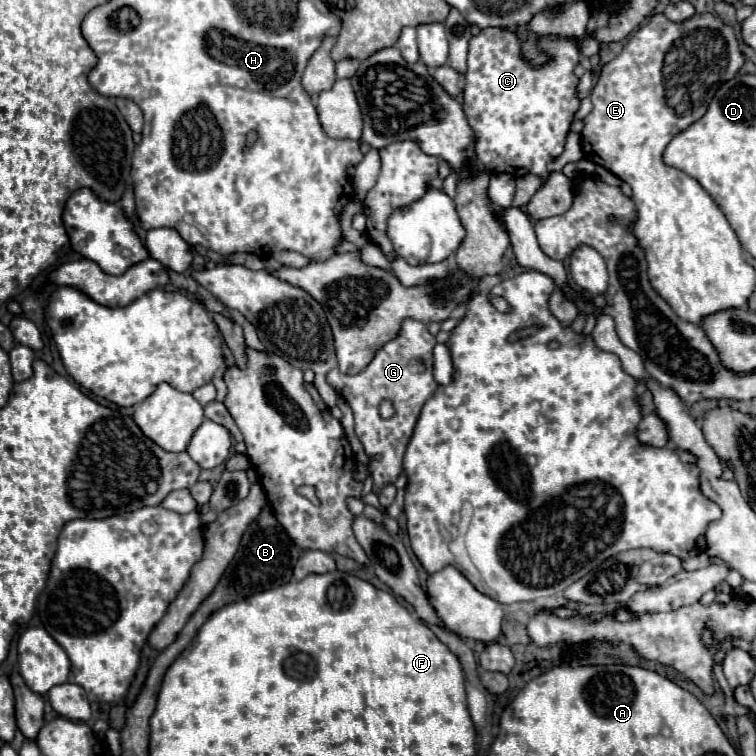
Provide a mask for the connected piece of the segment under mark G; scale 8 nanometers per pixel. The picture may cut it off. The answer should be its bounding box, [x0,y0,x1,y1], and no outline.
[327,319,437,493]

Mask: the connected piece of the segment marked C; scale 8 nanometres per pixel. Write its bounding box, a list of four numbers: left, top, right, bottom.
[463,27,580,179]

